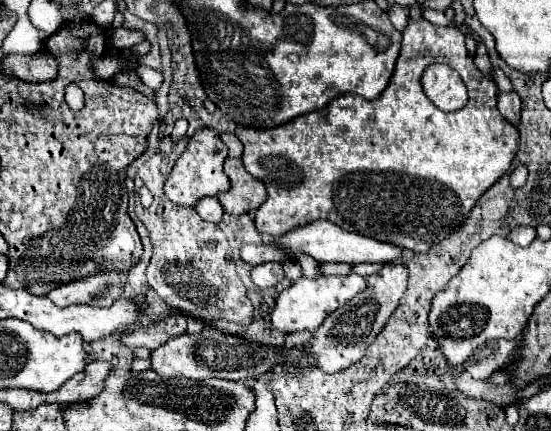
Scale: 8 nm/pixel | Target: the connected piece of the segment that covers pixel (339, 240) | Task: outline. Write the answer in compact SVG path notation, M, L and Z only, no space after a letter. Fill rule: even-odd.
M316 220L310 226L298 228L290 234L284 234L276 242L278 246L290 250L290 252L306 252L318 262L344 262L344 264L354 264L354 262L370 262L370 264L390 264L402 258L404 250L400 246L390 246L388 242L378 242L374 238L366 238L362 234L354 232L344 232L336 224L328 220Z

